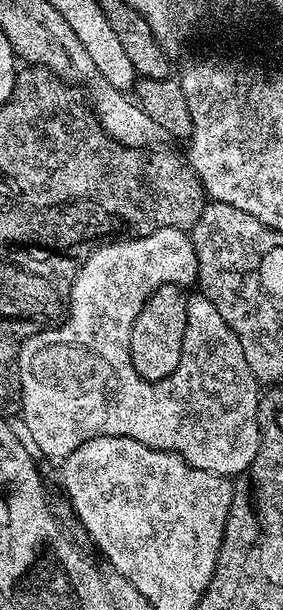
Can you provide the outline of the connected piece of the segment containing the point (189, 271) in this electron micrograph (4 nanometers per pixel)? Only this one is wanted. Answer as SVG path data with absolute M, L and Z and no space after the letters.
M163 228L154 234L146 234L142 238L116 240L113 244L104 244L101 248L96 248L90 253L86 258L86 262L80 266L80 272L72 283L72 293L70 294L68 311L64 319L55 328L47 328L30 338L26 338L23 344L20 345L20 357L16 360L16 365L20 371L19 411L24 412L22 423L34 437L35 451L37 453L41 452L44 456L63 458L70 455L74 450L78 450L78 446L82 446L82 442L92 440L95 436L125 436L126 438L134 438L151 448L177 452L187 464L194 466L198 470L206 470L210 474L236 478L239 472L240 475L247 473L248 469L252 467L254 454L258 454L258 446L260 445L258 402L260 401L262 388L255 374L250 370L250 362L246 362L246 354L242 354L242 342L234 334L234 330L230 330L230 326L226 326L226 318L222 318L222 314L218 314L214 302L210 302L202 294L195 294L196 296L192 294L187 297L188 317L186 318L185 336L181 348L181 360L178 362L177 368L168 377L154 382L144 380L143 377L136 373L135 367L132 365L131 332L135 319L138 318L139 312L143 309L145 300L163 284L195 285L197 283L197 270L198 258L192 245L191 235L183 228Z

